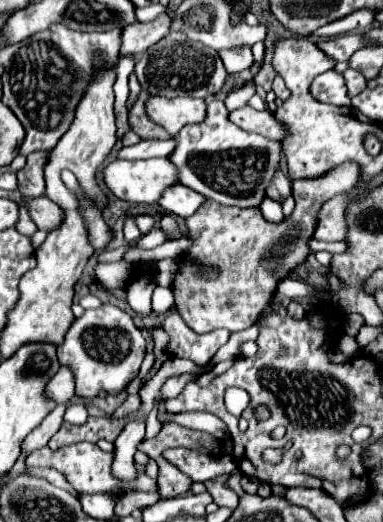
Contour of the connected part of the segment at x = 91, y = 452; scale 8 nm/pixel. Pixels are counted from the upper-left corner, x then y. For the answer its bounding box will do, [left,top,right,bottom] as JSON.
[27,442,157,494]

